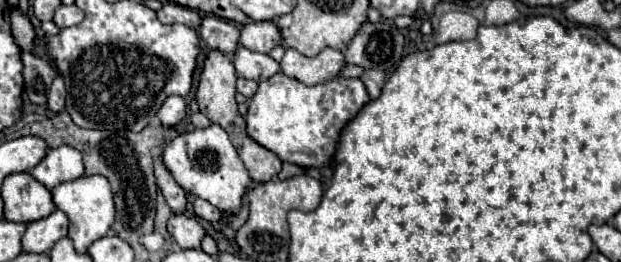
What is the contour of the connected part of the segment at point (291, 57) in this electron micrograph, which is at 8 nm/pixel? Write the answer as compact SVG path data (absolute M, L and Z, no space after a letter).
M287 49L281 61L281 71L289 77L299 79L305 85L327 83L339 77L341 69L345 67L343 53L339 49L323 49L317 57L305 57L295 49Z

